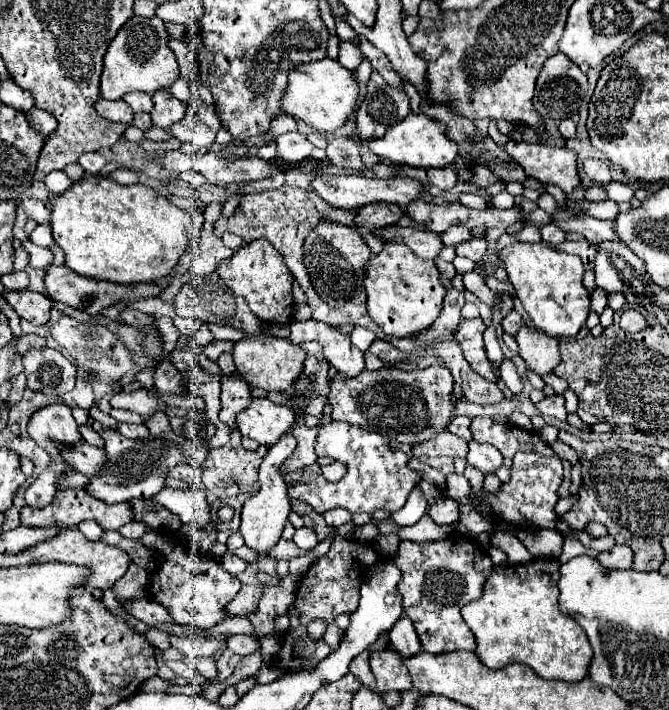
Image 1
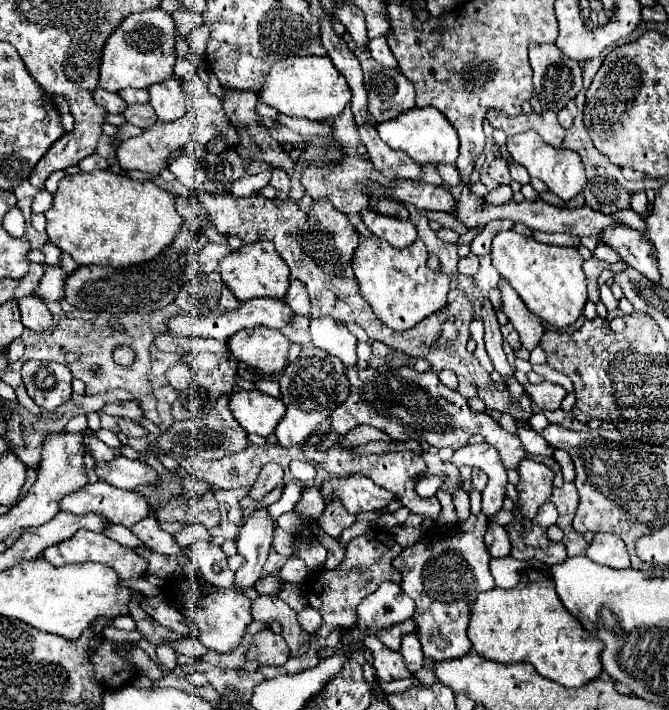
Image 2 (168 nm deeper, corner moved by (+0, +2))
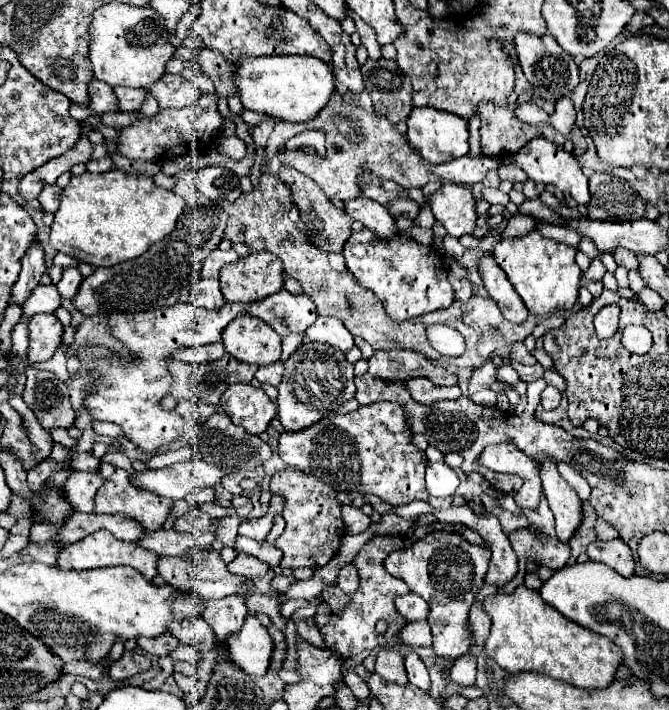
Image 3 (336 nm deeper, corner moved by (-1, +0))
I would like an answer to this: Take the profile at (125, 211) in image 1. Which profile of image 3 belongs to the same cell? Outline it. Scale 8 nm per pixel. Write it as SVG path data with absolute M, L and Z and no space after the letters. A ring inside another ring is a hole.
M110 170L104 174L84 172L80 176L72 176L70 184L62 190L60 208L54 214L54 222L50 226L50 244L58 252L70 254L76 260L86 262L94 268L116 266L124 260L138 258L140 254L148 252L152 244L164 240L174 230L176 220L182 214L182 208L184 200L178 194L174 194L172 190L158 188L148 176L142 174L126 176L120 170Z

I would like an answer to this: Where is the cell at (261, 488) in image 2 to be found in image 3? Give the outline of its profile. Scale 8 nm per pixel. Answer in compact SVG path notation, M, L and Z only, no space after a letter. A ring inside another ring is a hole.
M234 496L232 498L232 506L234 506L236 514L248 516L248 508L252 508L252 500L248 496Z

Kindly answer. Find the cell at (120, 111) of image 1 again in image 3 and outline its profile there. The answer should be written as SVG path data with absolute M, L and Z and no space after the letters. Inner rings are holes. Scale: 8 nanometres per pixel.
M92 80L90 86L90 108L98 114L104 114L104 112L116 112L118 110L118 102L116 102L116 96L112 92L112 88L100 80Z

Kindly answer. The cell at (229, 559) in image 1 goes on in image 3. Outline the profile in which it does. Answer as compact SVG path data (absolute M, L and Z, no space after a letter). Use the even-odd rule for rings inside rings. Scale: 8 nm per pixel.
M238 552L236 560L228 564L228 570L232 574L238 574L238 576L246 576L246 578L256 578L256 576L264 576L270 566L250 554L244 554L244 552Z

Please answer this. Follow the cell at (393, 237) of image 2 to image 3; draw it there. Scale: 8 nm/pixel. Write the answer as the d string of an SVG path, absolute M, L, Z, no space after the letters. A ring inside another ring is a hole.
M358 196L346 202L344 210L354 220L360 220L366 228L370 228L378 238L392 238L392 234L398 232L396 220L388 214L388 208L366 196Z

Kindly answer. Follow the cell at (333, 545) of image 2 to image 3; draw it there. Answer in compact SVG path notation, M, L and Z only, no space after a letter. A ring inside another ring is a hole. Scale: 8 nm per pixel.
M342 566L340 572L338 572L338 578L336 578L336 584L348 594L356 592L356 588L358 588L358 572L356 572L356 568L354 566Z

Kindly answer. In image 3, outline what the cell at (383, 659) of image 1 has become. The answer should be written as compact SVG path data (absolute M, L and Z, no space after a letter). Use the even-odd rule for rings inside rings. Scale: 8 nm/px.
M384 648L378 652L376 658L376 674L380 674L384 680L394 684L408 684L406 670L404 670L404 656L396 648Z

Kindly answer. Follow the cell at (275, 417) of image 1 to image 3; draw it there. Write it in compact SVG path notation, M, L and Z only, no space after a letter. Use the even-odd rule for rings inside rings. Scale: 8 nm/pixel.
M250 384L228 386L220 398L220 406L236 426L242 426L250 434L266 432L270 420L276 416L276 404L264 390Z

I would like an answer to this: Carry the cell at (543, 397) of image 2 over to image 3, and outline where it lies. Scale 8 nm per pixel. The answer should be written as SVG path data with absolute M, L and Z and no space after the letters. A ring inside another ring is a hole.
M546 386L540 394L540 404L544 410L554 410L560 406L560 392L554 386Z

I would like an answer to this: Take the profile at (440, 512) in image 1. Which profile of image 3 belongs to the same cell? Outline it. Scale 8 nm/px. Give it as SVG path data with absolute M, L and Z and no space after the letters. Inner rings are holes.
M374 402L368 406L360 406L358 410L344 414L344 416L324 416L320 422L312 424L302 432L282 432L278 454L290 466L298 468L308 474L316 474L320 480L332 486L332 490L342 492L362 492L362 494L376 494L384 502L396 504L410 504L412 500L428 500L426 492L425 471L426 454L420 452L412 442L412 434L406 426L406 414L396 402Z

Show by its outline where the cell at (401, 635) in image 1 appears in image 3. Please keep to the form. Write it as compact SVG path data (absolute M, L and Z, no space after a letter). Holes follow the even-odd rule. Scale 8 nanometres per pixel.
M406 650L408 654L404 656L406 658L406 672L408 672L408 682L418 686L420 690L428 692L430 688L430 678L428 678L428 670L422 662L422 658L414 652L414 650Z

